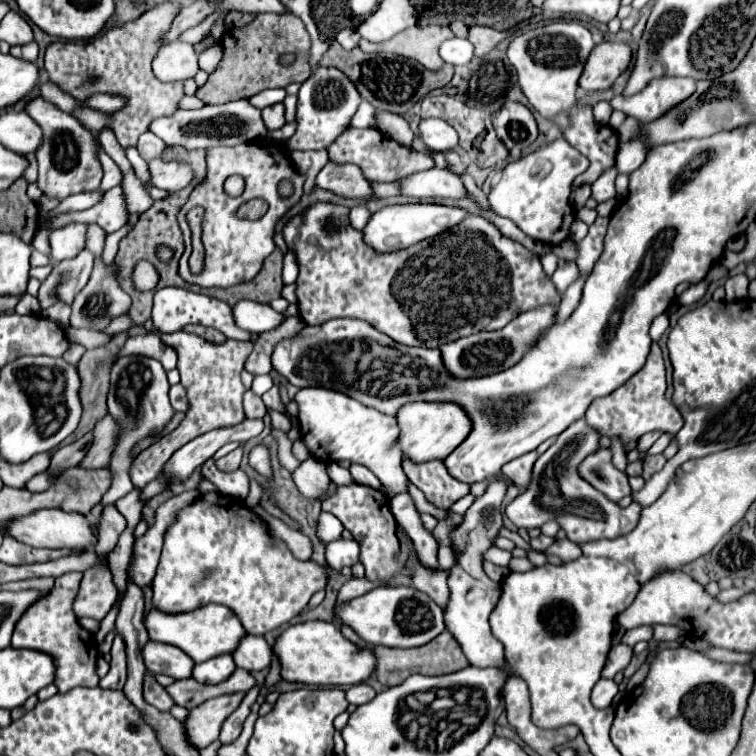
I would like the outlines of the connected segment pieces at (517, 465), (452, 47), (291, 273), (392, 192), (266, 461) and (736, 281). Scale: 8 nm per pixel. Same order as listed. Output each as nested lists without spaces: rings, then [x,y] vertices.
[[[529,452],[529,454],[523,454],[511,462],[507,462],[503,468],[501,468],[501,474],[505,474],[509,480],[513,480],[515,486],[519,488],[527,488],[529,484],[529,476],[531,476],[531,468],[535,464],[535,460],[539,458],[537,452]]]
[[[451,38],[445,44],[441,44],[439,52],[447,64],[463,66],[463,64],[469,64],[473,60],[475,46],[467,38]]]
[[[289,250],[285,254],[285,262],[283,262],[283,282],[291,284],[297,280],[297,262],[295,262],[295,254]]]
[[[371,182],[371,188],[373,188],[373,194],[377,198],[387,198],[387,196],[397,196],[397,184],[387,184],[387,182]]]
[[[257,445],[249,454],[249,464],[262,476],[273,476],[271,461],[268,448],[263,445]]]
[[[739,274],[739,276],[731,276],[731,278],[727,278],[727,282],[725,282],[727,302],[747,298],[747,286],[749,286],[749,280],[747,280],[745,274]]]

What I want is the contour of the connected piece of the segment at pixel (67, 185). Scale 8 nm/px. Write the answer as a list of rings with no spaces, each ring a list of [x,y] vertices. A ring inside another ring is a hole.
[[[37,98],[27,104],[25,112],[43,128],[43,144],[37,150],[37,162],[39,162],[39,190],[57,200],[65,200],[69,194],[81,194],[81,192],[95,192],[101,186],[103,168],[99,162],[99,140],[97,136],[71,112],[59,110],[55,104]]]

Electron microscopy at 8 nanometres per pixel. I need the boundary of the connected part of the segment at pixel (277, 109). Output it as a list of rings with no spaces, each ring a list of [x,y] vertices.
[[[277,102],[277,104],[271,104],[271,106],[263,108],[261,116],[268,131],[280,129],[286,123],[283,102]]]

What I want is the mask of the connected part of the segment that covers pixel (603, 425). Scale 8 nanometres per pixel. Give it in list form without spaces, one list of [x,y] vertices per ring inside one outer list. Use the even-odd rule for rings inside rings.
[[[653,342],[651,344],[651,354],[649,354],[645,366],[633,378],[629,378],[623,386],[619,386],[615,392],[593,400],[593,404],[585,412],[585,420],[587,420],[587,424],[591,428],[595,428],[599,434],[603,434],[607,438],[619,436],[625,450],[635,448],[637,438],[641,438],[643,434],[653,432],[653,430],[677,434],[681,430],[681,426],[683,426],[683,416],[667,400],[665,388],[667,388],[667,384],[665,384],[665,366],[663,366],[661,350]]]

